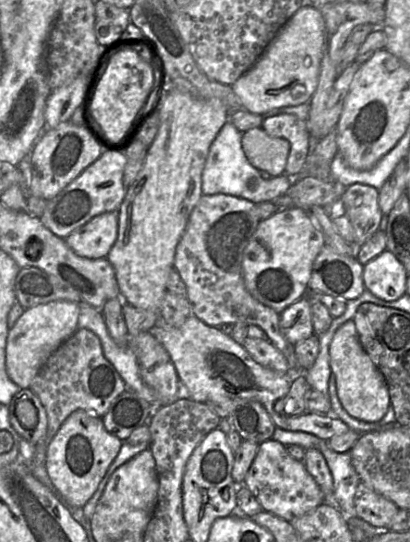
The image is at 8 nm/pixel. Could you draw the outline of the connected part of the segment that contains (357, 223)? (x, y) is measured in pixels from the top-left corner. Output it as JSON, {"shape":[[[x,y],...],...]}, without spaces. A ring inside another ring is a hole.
{"shape":[[[363,183],[348,186],[341,196],[345,215],[355,231],[355,247],[363,245],[376,231],[383,213],[379,206],[379,190]]]}

